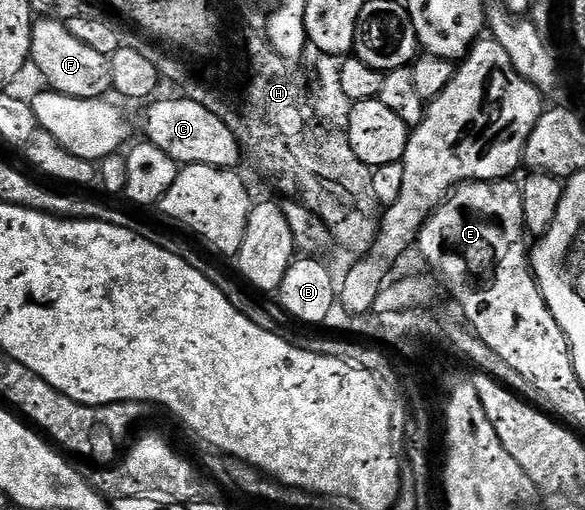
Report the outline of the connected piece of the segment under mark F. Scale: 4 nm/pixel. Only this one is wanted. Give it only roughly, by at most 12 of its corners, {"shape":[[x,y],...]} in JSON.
{"shape":[[61,19],[30,29],[29,62],[45,86],[100,99],[107,60]]}

